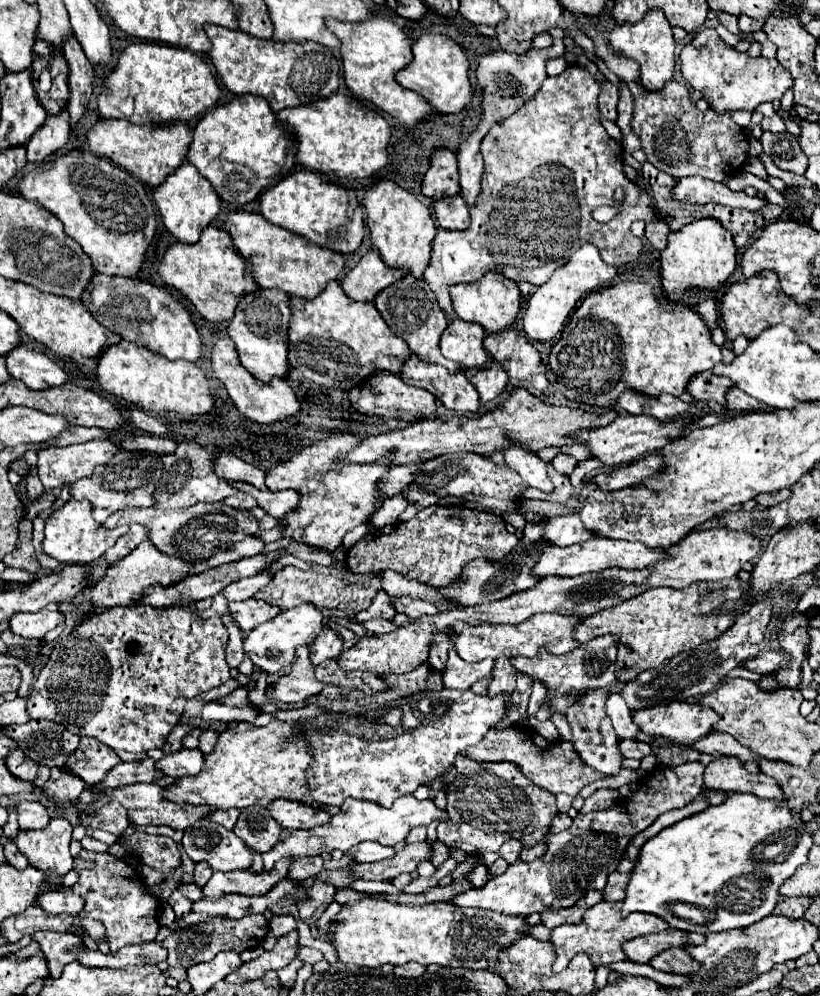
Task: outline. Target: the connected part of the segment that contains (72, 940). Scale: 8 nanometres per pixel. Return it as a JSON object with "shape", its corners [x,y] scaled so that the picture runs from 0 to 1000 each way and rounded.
{"shape":[[[46,935],[39,939],[41,945],[49,947],[56,965],[59,965],[59,973],[61,973],[61,981],[73,981],[78,969],[83,969],[85,965],[90,965],[93,961],[88,961],[88,957],[83,953],[88,951],[105,951],[102,945],[95,939],[88,937],[68,937],[68,935]]]}

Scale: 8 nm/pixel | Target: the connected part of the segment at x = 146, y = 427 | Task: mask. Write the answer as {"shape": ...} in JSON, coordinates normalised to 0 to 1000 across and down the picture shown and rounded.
{"shape":[[[159,411],[159,425],[166,431],[173,431],[173,433],[185,435],[185,437],[200,437],[200,435],[205,435],[205,431],[193,421],[188,421],[185,417],[180,417],[176,413],[168,413],[168,411]]]}

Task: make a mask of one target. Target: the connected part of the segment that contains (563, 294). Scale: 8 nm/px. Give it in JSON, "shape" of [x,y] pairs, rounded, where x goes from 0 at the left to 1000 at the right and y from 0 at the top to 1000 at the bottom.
{"shape":[[[715,244],[712,248],[707,248],[693,264],[688,264],[685,268],[680,268],[673,278],[661,284],[644,300],[644,306],[639,310],[639,332],[641,338],[649,342],[673,342],[676,338],[680,338],[688,330],[688,324],[693,320],[693,316],[700,312],[702,304],[707,300],[712,300],[717,294],[734,290],[737,286],[741,286],[746,282],[746,278],[751,276],[751,268],[739,266],[732,260],[732,252],[722,246]]]}

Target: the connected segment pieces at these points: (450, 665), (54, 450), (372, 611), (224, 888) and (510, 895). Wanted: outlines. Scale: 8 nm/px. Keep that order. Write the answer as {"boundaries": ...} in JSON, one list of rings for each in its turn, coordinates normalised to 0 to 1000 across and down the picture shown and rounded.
{"boundaries":[[[[551,650],[544,672],[541,672],[541,689],[550,692],[571,693],[577,686],[598,678],[600,672],[602,672],[600,662],[593,662],[593,664],[576,668],[576,666],[563,664],[561,658],[556,656],[556,650]]],[[[124,441],[105,443],[100,447],[54,449],[46,453],[46,477],[56,493],[63,493],[78,485],[90,485],[100,479],[110,479],[115,469],[132,465],[137,457],[146,453],[146,447]]],[[[461,593],[459,599],[454,601],[454,607],[446,613],[439,613],[434,617],[434,623],[449,623],[456,619],[476,623],[480,617],[483,617],[483,611],[478,611],[478,599],[471,597],[468,593]]],[[[339,864],[332,874],[263,874],[256,885],[249,889],[251,901],[266,901],[271,897],[295,897],[295,899],[322,899],[337,885],[351,879],[351,870],[356,864]]],[[[834,766],[807,772],[798,770],[778,786],[776,796],[768,802],[746,812],[705,816],[690,834],[668,840],[668,852],[661,860],[651,864],[632,862],[620,870],[617,877],[600,881],[588,893],[573,893],[563,899],[556,899],[551,907],[559,911],[600,913],[617,919],[649,919],[671,911],[698,911],[720,893],[737,893],[739,881],[751,874],[773,838],[793,830],[802,818],[824,810],[834,810],[859,792],[856,776],[856,766]]]]}

